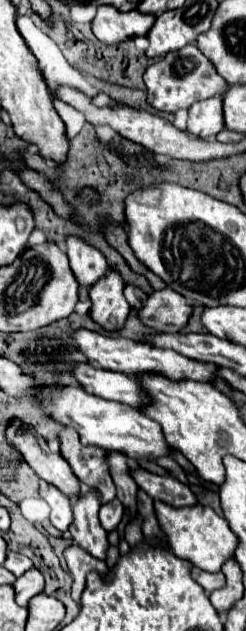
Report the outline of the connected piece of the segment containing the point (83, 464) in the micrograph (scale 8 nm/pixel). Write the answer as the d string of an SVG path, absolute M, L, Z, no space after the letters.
M63 429L59 433L59 441L61 441L61 455L71 465L79 481L99 493L101 505L113 501L115 485L109 475L109 465L105 461L109 451L93 445L83 445L75 429Z

